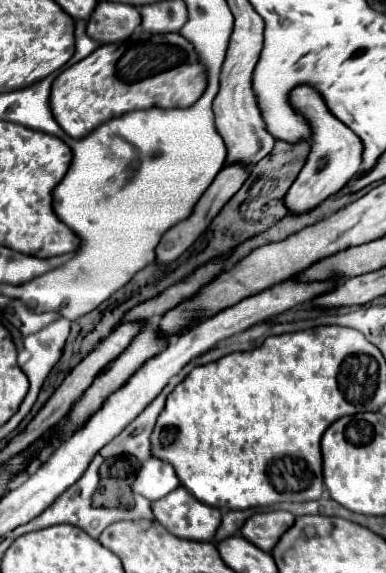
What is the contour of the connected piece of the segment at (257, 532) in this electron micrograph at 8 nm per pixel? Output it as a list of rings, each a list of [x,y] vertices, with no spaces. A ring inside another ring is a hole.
[[[270,511],[270,513],[258,513],[246,521],[242,527],[242,535],[248,537],[256,547],[262,551],[272,551],[274,545],[280,541],[280,537],[294,525],[294,515],[288,511]]]

